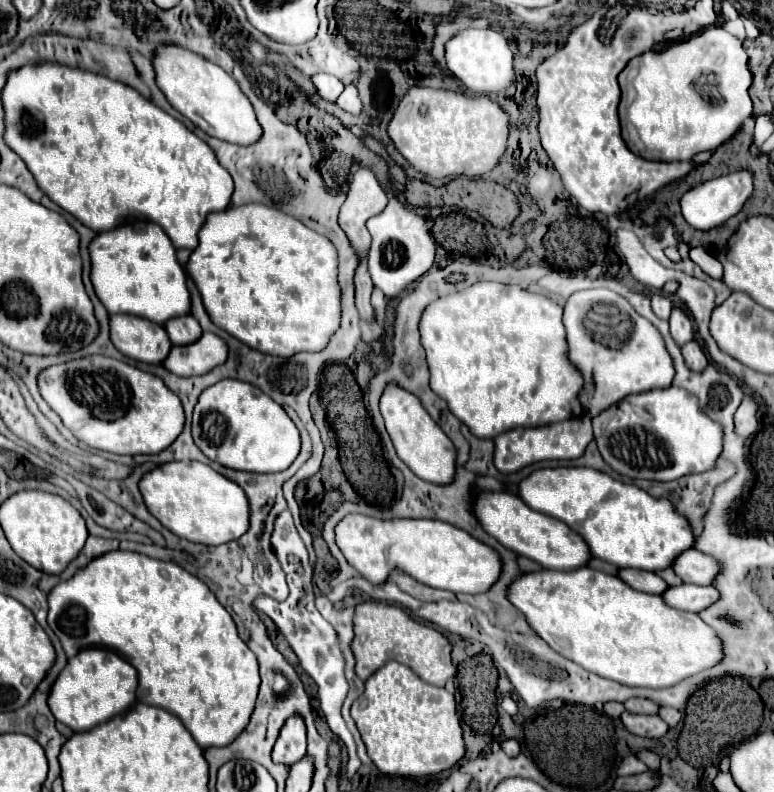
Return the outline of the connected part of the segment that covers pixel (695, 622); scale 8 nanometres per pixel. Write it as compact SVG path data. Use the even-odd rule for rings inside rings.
M583 566L581 570L537 570L525 572L521 578L507 586L507 600L519 608L529 622L529 626L553 648L557 654L571 658L585 670L599 674L603 678L645 688L665 688L673 686L687 676L693 676L705 668L715 666L721 658L721 640L715 630L707 626L697 614L681 612L667 606L661 596L645 594L633 590L617 576L591 570Z

